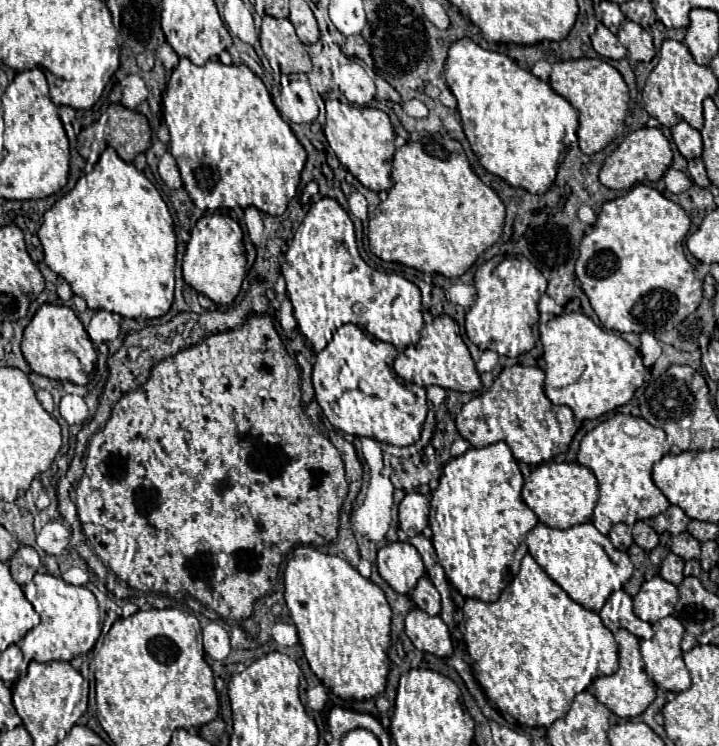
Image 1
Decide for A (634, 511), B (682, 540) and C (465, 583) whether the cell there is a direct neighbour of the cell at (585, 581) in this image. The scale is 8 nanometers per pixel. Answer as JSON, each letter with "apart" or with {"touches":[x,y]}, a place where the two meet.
{"A":{"touches":[598,530]},"B":"apart","C":{"touches":[527,535]}}

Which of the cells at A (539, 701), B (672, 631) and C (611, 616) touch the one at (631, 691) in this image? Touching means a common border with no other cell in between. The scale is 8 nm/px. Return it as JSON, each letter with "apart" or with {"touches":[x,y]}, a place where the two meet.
{"A":{"touches":[617,660]},"B":{"touches":[644,666]},"C":{"touches":[629,632]}}

